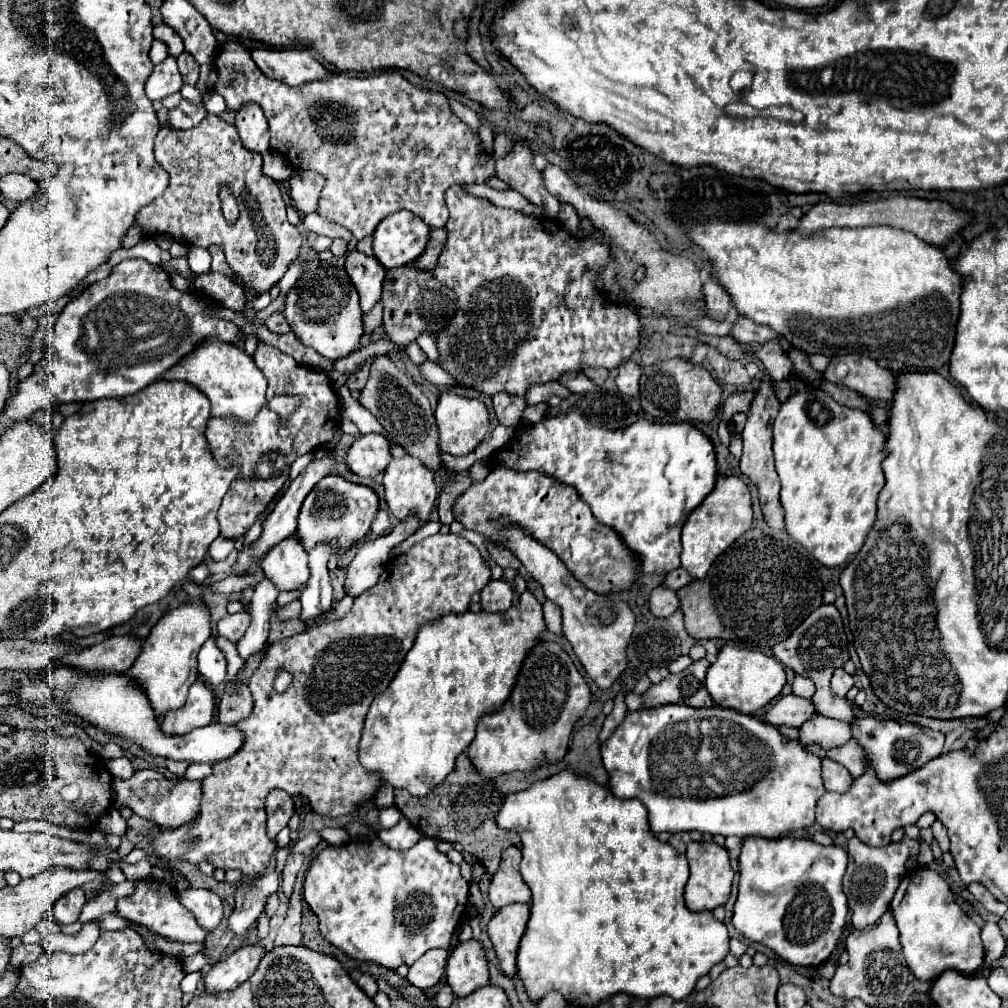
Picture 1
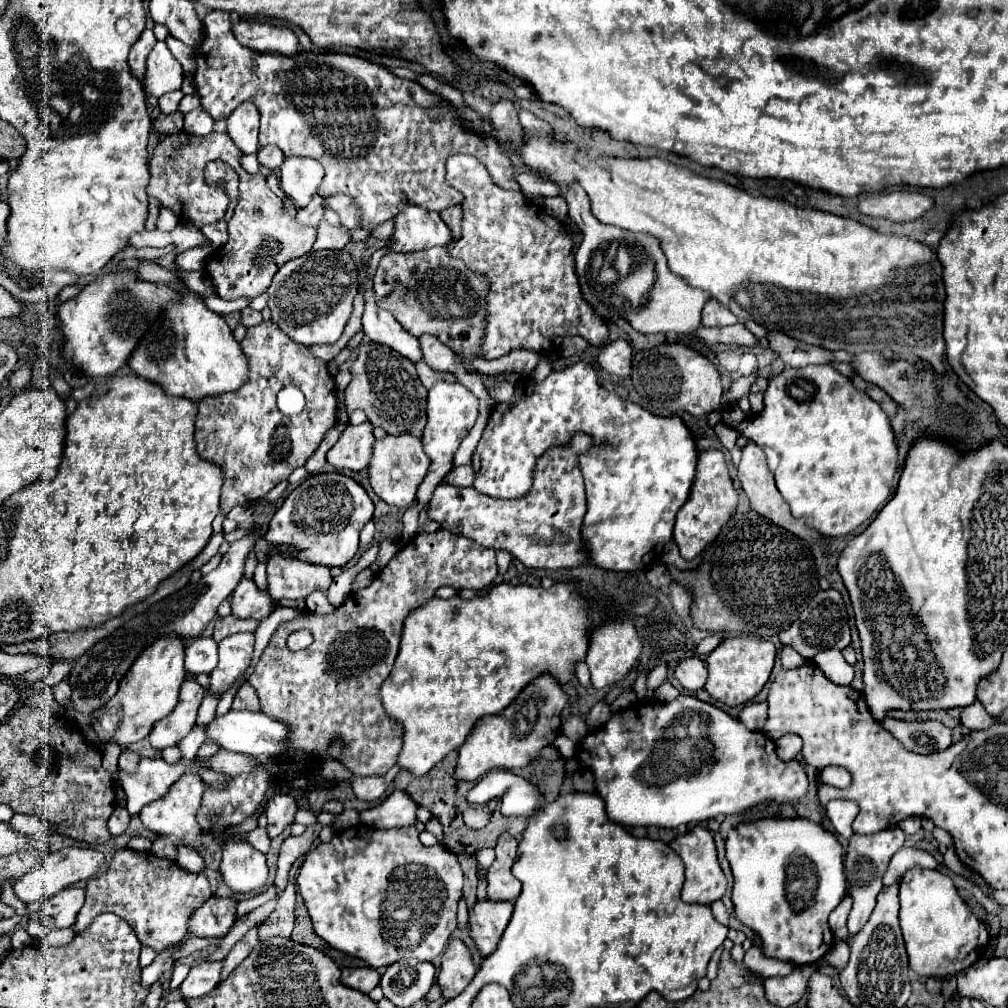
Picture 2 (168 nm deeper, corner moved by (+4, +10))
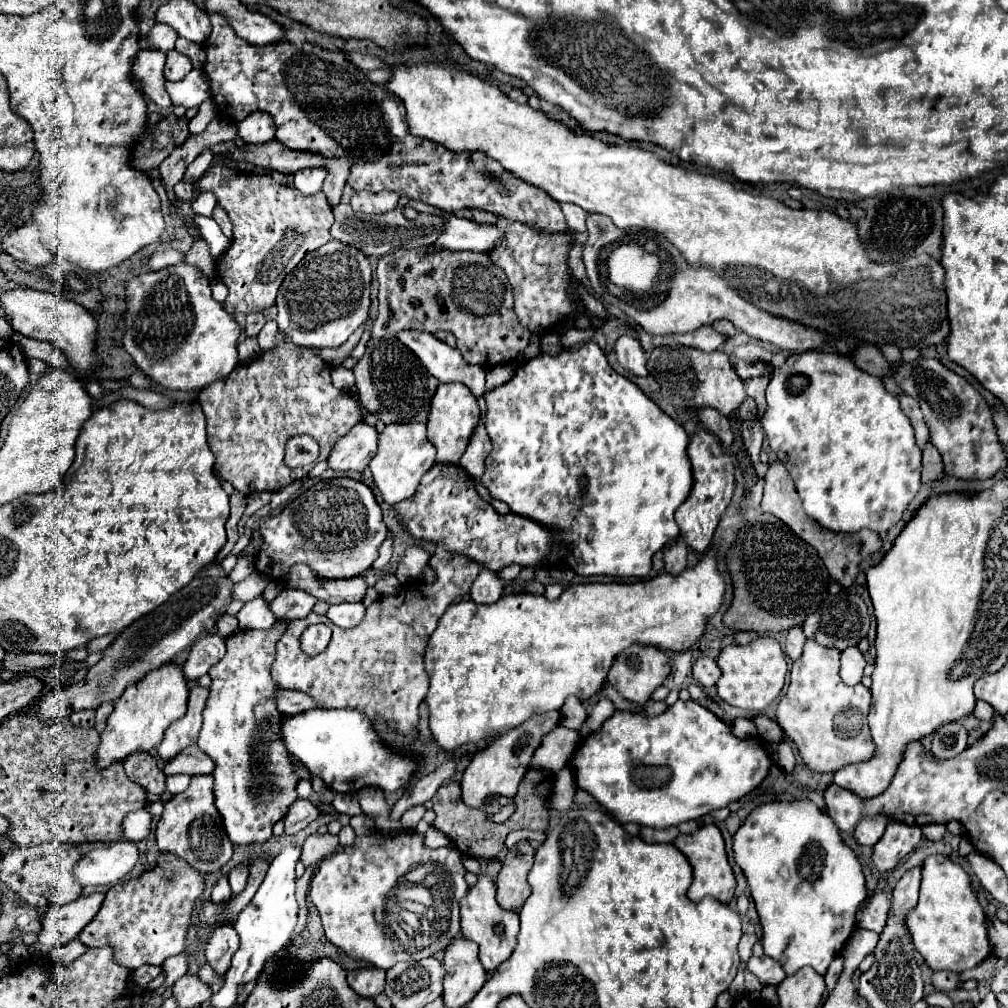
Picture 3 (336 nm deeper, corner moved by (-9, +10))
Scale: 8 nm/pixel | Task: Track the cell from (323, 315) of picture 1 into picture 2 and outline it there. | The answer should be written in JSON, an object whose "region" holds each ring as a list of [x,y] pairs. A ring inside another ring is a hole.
{"region":[[[318,250],[298,256],[276,272],[268,288],[272,322],[298,344],[334,344],[340,340],[352,314],[352,302],[358,294],[358,286],[360,276],[348,250]]]}

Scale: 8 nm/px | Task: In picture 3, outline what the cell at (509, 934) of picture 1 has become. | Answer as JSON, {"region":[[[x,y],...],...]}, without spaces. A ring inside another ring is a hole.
{"region":[[[479,874],[477,884],[467,890],[467,896],[463,896],[463,902],[459,902],[461,908],[461,934],[467,940],[473,940],[479,944],[479,960],[487,972],[495,972],[495,968],[507,960],[517,944],[517,932],[519,932],[519,914],[511,910],[503,910],[495,902],[495,882],[489,876]]]}

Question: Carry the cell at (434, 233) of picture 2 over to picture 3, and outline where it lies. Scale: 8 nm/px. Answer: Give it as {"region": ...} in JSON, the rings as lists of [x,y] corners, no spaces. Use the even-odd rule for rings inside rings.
{"region":[[[449,216],[445,222],[445,232],[435,242],[439,248],[451,250],[471,250],[471,252],[491,252],[503,240],[503,230],[495,224],[475,224],[467,218]]]}

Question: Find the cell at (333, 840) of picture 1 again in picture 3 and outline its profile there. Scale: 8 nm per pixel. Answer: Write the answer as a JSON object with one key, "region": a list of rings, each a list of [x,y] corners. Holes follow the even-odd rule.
{"region":[[[277,620],[271,630],[235,632],[227,638],[227,654],[209,672],[213,684],[197,746],[215,762],[215,806],[223,818],[227,836],[245,850],[247,844],[267,842],[273,824],[297,800],[297,760],[287,756],[287,748],[279,740],[283,712],[275,704],[275,692],[281,688],[271,678],[275,648],[283,630],[287,630],[287,620]]]}

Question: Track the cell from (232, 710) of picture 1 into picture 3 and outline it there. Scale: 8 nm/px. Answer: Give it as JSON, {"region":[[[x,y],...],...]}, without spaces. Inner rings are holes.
{"region":[[[281,690],[277,692],[277,706],[283,714],[293,716],[297,712],[307,712],[315,708],[315,700],[311,700],[305,692],[295,692],[295,690]]]}

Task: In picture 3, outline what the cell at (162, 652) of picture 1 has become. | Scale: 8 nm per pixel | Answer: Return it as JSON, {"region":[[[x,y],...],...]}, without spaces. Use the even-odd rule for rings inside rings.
{"region":[[[175,664],[151,670],[139,682],[125,688],[123,696],[115,702],[115,710],[109,714],[103,732],[99,734],[99,746],[93,756],[95,766],[107,768],[115,762],[125,762],[133,752],[151,752],[157,748],[169,724],[185,716],[187,696],[187,680],[181,666]]]}

